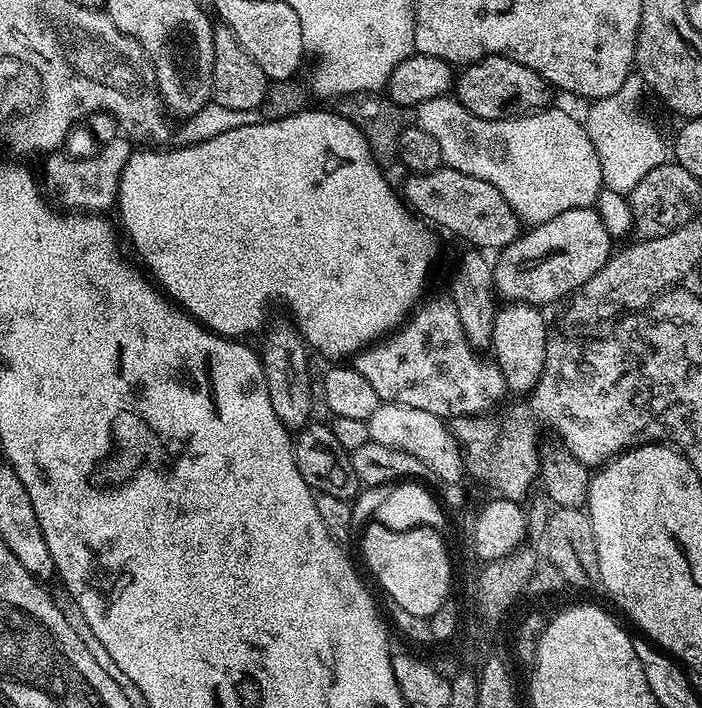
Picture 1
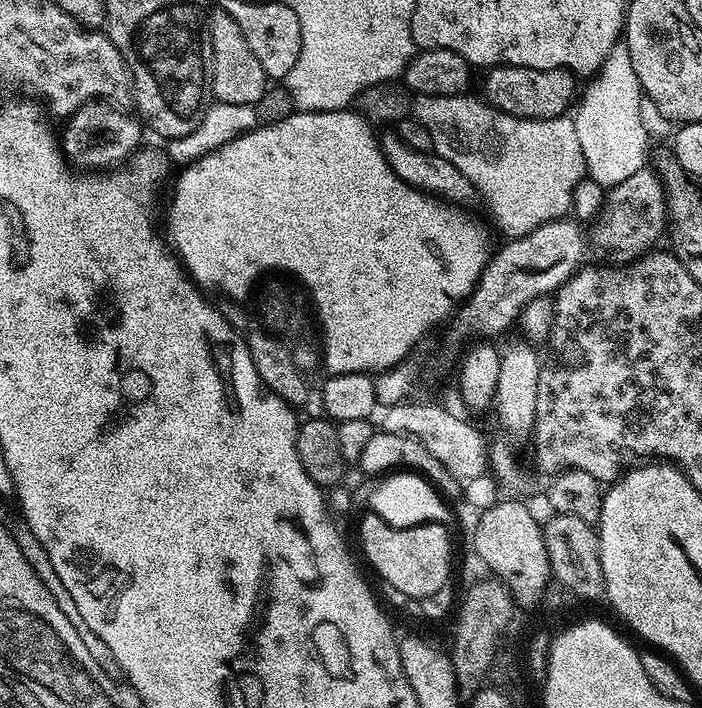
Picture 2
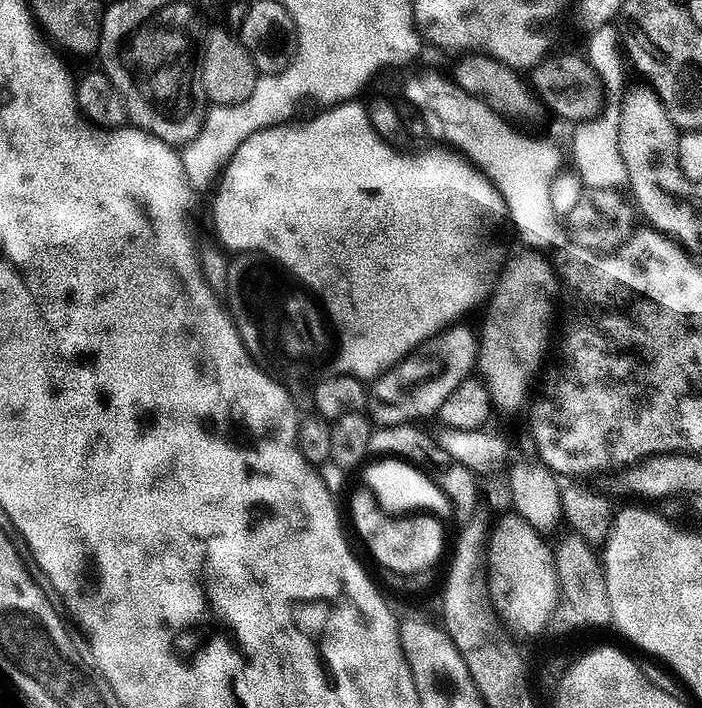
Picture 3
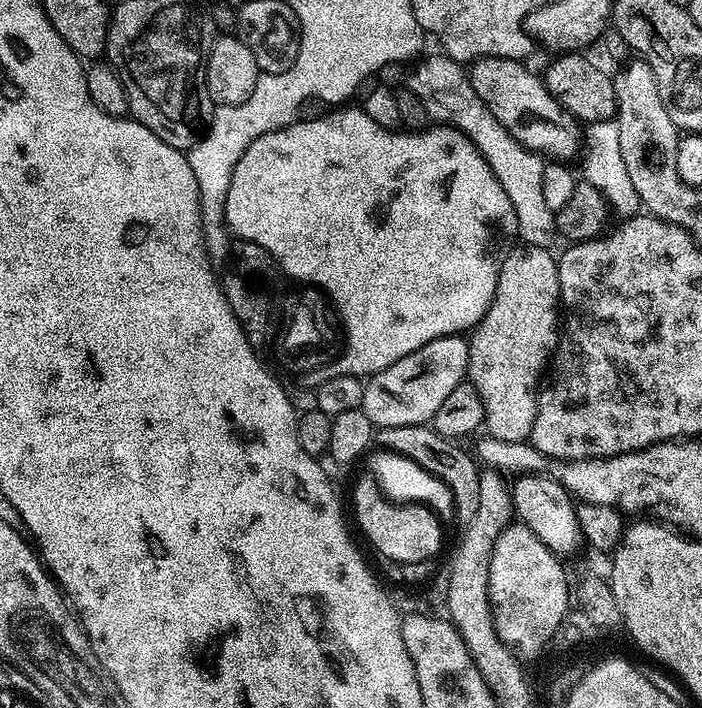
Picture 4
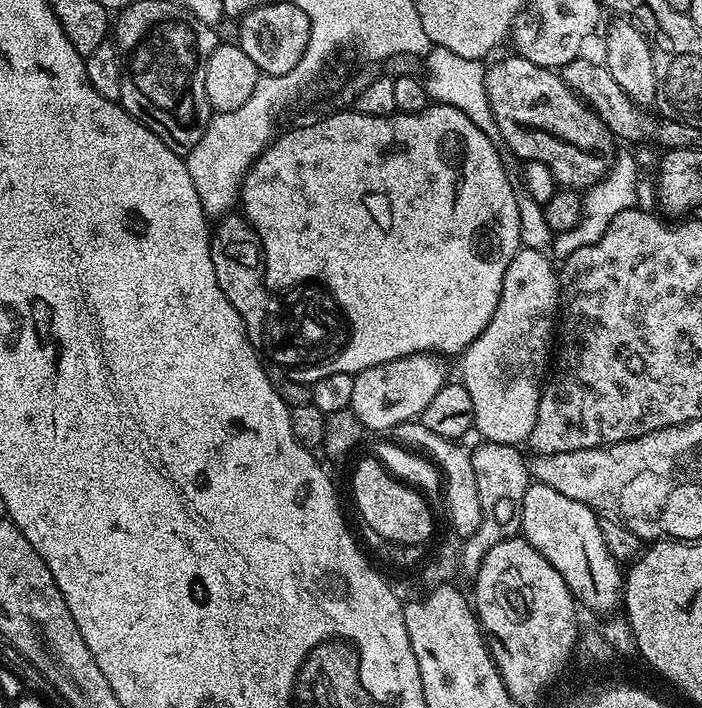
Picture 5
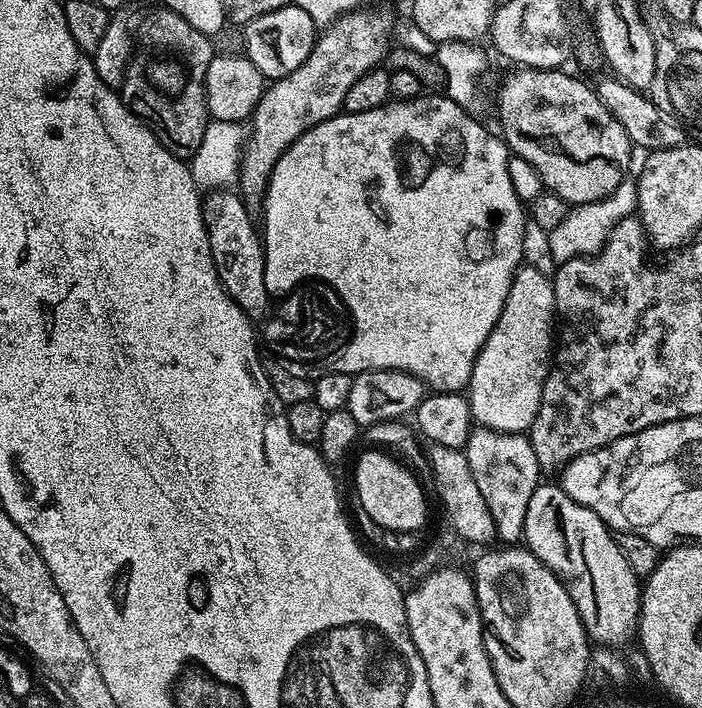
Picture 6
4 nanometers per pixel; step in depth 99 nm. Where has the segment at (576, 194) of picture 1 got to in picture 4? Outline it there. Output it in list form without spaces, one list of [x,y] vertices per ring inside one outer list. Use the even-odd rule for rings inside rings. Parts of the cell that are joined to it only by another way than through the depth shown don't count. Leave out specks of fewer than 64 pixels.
[[[447,54],[439,55],[428,56],[425,60],[417,59],[416,69],[407,73],[406,87],[414,90],[418,98],[422,98],[433,121],[445,122],[465,132],[482,154],[482,158],[486,158],[490,170],[494,170],[494,178],[502,182],[502,190],[506,190],[506,198],[510,198],[514,206],[519,239],[525,245],[551,249],[552,243],[558,240],[558,233],[554,213],[550,206],[546,206],[546,202],[542,202],[541,174],[545,161],[537,153],[529,152],[523,144],[519,144],[502,127],[498,118],[490,114],[482,98],[478,98],[465,65]]]

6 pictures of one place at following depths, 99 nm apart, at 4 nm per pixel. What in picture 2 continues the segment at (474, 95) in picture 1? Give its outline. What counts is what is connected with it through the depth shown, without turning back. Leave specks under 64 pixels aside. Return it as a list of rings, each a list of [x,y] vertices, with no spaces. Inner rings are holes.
[[[496,66],[484,80],[487,103],[493,108],[524,120],[549,120],[567,113],[566,106],[577,97],[578,83],[575,73],[566,68],[554,70],[534,70],[533,68],[513,68]],[[488,95],[488,96],[487,96]]]

